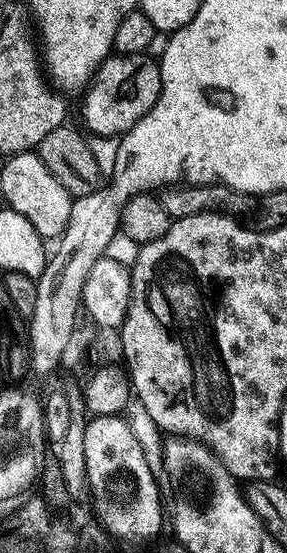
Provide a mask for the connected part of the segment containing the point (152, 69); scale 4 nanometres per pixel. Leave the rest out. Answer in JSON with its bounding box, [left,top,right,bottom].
[84,54,161,137]

